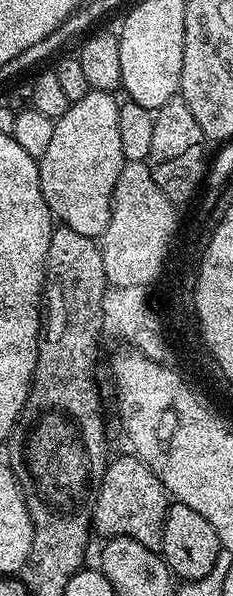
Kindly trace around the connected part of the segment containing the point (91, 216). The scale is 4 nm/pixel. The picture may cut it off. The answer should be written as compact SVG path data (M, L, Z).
M91 90L54 121L52 143L38 160L38 177L53 219L76 234L101 237L110 224L116 178L124 157L120 150L119 101L109 92Z

